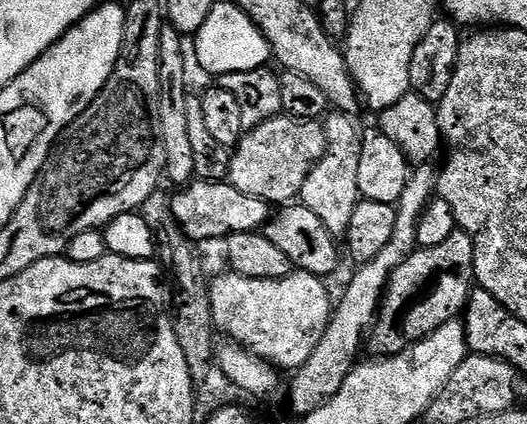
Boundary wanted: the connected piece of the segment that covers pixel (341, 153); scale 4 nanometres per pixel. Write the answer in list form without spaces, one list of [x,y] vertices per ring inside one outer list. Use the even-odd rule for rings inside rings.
[[[331,112],[325,118],[326,153],[316,163],[312,175],[308,175],[308,183],[304,183],[300,194],[301,204],[308,207],[328,227],[328,231],[336,239],[345,238],[348,227],[352,223],[352,211],[356,211],[360,200],[358,180],[360,179],[360,147],[362,133],[354,126],[353,116],[342,112]]]

